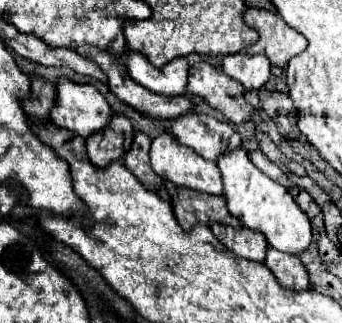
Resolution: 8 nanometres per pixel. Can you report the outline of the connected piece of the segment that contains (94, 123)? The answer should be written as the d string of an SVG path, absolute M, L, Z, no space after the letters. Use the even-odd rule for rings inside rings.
M58 82L58 98L52 108L52 122L82 138L106 130L114 116L106 98L90 84Z

